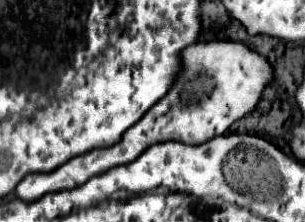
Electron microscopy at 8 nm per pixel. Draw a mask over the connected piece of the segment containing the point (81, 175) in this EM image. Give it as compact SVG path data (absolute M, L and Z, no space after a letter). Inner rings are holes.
M196 41L182 53L182 75L178 75L168 97L162 97L126 135L120 143L104 149L94 149L86 155L78 155L64 163L56 171L46 175L26 175L16 187L16 195L22 201L36 201L38 197L54 191L76 189L96 175L106 173L106 169L126 165L138 159L148 147L162 141L180 141L186 145L202 145L212 137L224 135L232 123L240 121L252 113L264 93L264 89L274 81L274 69L268 59L252 51L246 43L238 41ZM184 89L200 89L200 103L182 105L180 93Z

